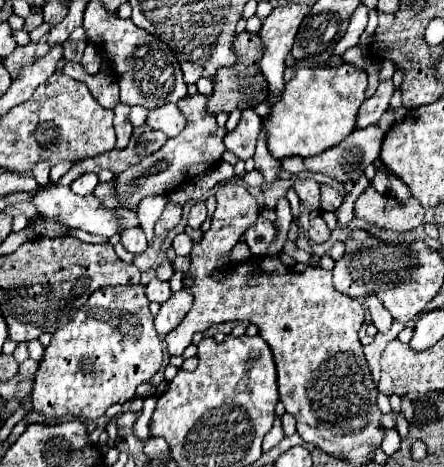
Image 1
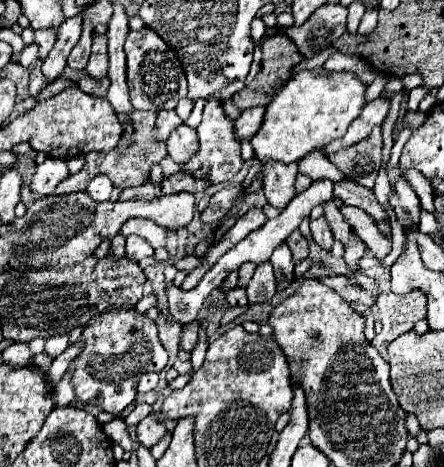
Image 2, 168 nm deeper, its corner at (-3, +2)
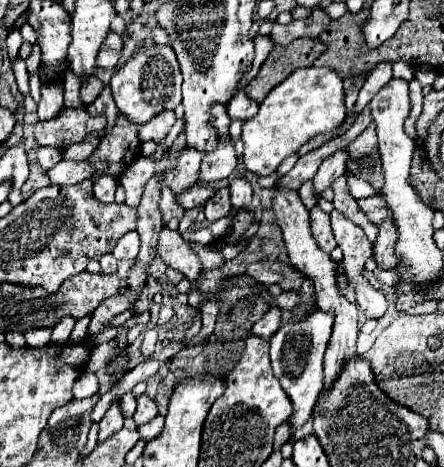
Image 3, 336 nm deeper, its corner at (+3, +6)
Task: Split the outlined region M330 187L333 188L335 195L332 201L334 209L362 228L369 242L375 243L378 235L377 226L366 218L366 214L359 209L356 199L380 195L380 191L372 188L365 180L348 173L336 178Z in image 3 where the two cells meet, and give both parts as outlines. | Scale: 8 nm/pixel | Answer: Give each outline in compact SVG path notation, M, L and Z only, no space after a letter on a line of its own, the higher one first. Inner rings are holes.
M346 173L346 181L349 194L351 194L351 196L353 196L355 199L380 195L379 190L375 190L371 185L368 184L368 182L361 180L361 178L357 178L357 176L353 176L353 174Z
M346 175L336 178L330 187L333 188L335 195L332 201L334 209L362 228L369 242L375 243L378 235L377 226L366 218L366 214L359 209L356 199L349 194Z

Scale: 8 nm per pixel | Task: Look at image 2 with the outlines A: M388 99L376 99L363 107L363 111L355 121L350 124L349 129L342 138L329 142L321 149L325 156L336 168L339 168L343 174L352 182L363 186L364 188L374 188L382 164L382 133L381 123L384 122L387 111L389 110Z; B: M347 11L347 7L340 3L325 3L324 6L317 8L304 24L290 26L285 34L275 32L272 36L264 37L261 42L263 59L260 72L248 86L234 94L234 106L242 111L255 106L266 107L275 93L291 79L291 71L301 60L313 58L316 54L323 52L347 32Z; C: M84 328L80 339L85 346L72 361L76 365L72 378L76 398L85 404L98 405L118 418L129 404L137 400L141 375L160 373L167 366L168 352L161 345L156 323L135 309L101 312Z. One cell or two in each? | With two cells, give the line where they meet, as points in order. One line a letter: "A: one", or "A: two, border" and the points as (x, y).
A: two, border (380, 126), (377, 125), (353, 145), (343, 147), (328, 156)
B: two, border (285, 33), (296, 46), (304, 58)
C: one

